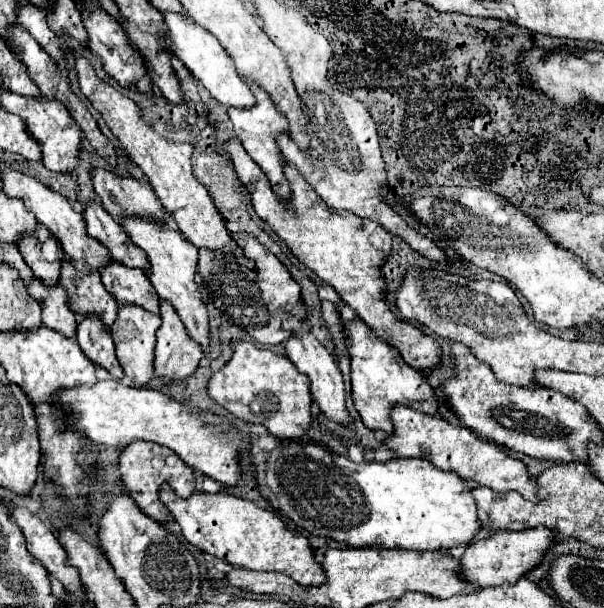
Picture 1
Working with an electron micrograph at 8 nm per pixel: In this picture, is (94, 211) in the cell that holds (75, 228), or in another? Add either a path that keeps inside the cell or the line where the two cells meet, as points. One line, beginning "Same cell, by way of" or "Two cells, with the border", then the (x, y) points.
Two cells, with the border (81, 210), (84, 222), (86, 223), (87, 233), (93, 239), (97, 239), (97, 241), (100, 241), (109, 250), (109, 253), (111, 254), (112, 258)

